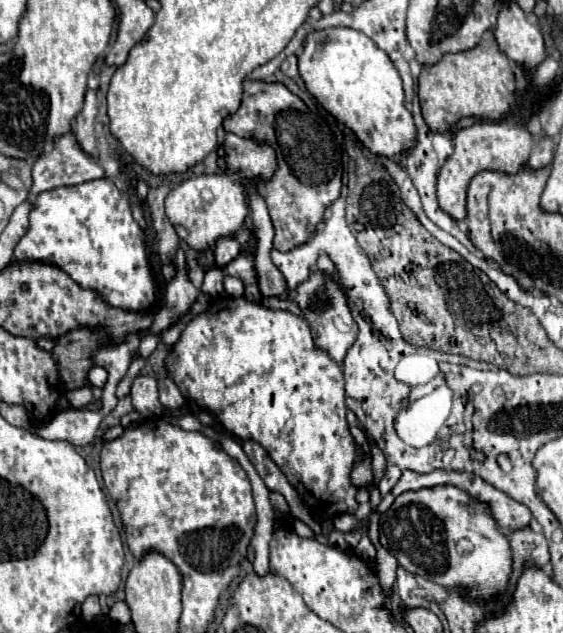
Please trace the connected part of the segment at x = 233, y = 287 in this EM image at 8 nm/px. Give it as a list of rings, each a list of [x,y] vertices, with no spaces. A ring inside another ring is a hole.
[[[227,277],[225,279],[225,291],[231,295],[231,297],[241,297],[243,295],[243,281],[239,281],[239,277]]]

